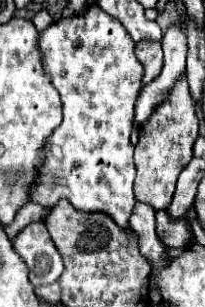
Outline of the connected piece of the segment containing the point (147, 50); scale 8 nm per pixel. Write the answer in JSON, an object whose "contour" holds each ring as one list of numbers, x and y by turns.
{"contour":[[140,41,140,43,136,43,134,53,136,53,136,59,144,67,142,85,148,85,162,71,162,47,158,41]]}

